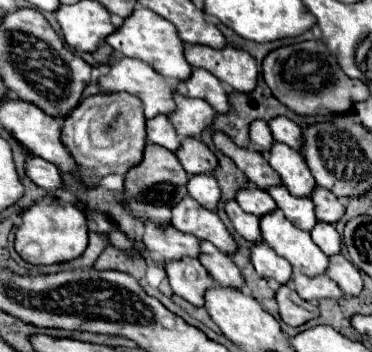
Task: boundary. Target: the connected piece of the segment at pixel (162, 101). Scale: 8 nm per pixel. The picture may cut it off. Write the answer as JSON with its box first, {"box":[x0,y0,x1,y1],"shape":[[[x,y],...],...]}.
{"box":[100,58,176,118],"shape":[[[112,58],[108,76],[100,78],[100,88],[102,88],[102,92],[130,92],[130,94],[138,96],[144,102],[146,118],[160,116],[160,114],[170,116],[174,112],[174,108],[176,108],[176,104],[172,100],[172,96],[176,92],[176,86],[166,82],[164,76],[160,76],[150,64],[144,64],[142,60],[134,60],[134,58],[116,60],[116,58]]]}

